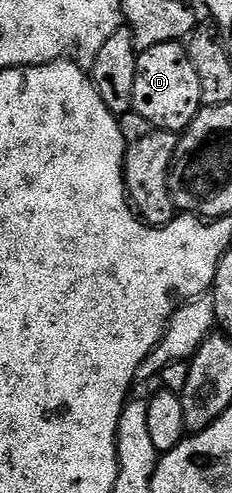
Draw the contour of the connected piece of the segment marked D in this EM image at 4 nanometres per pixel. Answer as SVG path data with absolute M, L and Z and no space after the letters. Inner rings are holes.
M182 42L153 45L153 49L138 52L137 81L133 81L133 109L145 121L153 121L166 131L182 133L197 117L201 110L203 98L201 97L201 81L197 81L197 69L193 69L193 61L189 61L189 53Z

